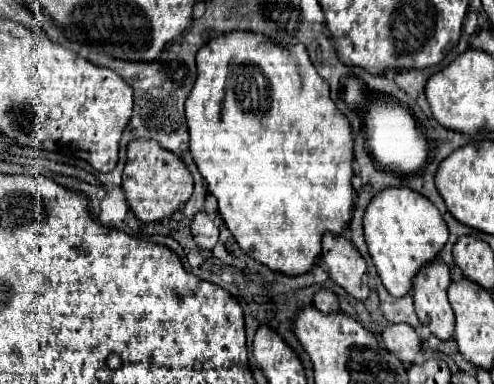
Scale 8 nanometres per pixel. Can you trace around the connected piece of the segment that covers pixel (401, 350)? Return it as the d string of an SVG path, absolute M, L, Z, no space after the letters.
M401 323L399 325L389 325L381 331L381 339L383 339L385 349L389 353L397 355L397 359L401 359L401 363L411 365L423 353L419 335L409 325L401 325Z

